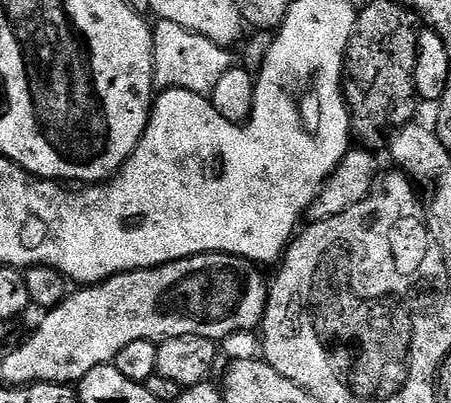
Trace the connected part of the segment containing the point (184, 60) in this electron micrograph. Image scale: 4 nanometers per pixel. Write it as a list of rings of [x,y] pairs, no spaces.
[[[159,20],[154,25],[153,38],[153,74],[155,87],[159,90],[180,88],[190,92],[209,94],[217,86],[221,76],[233,66],[233,60],[226,47],[214,44],[203,36],[193,34],[168,20]]]

